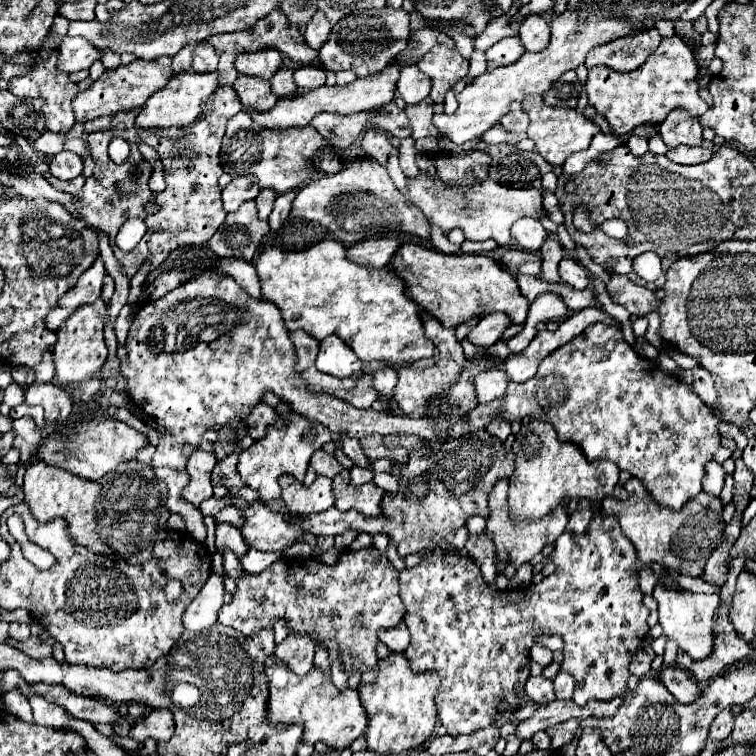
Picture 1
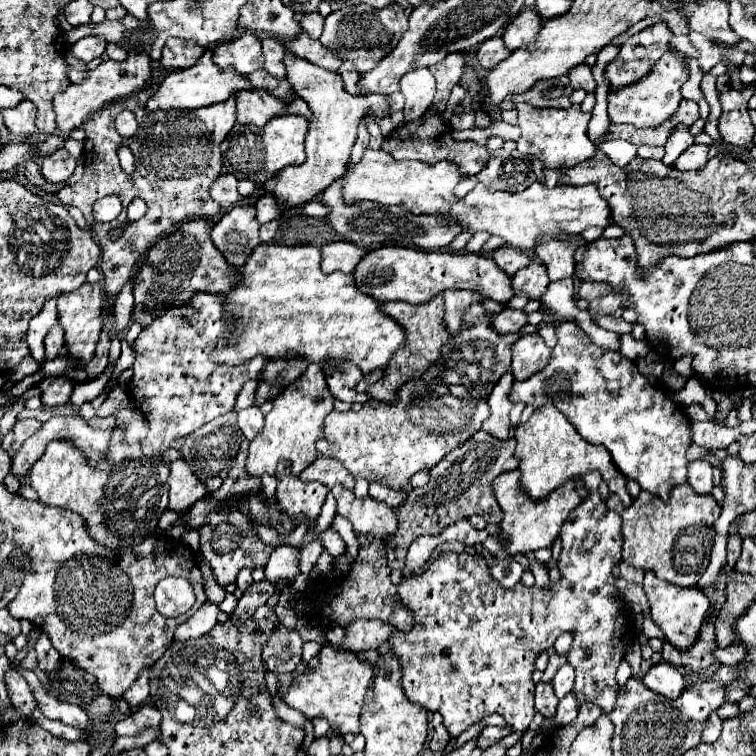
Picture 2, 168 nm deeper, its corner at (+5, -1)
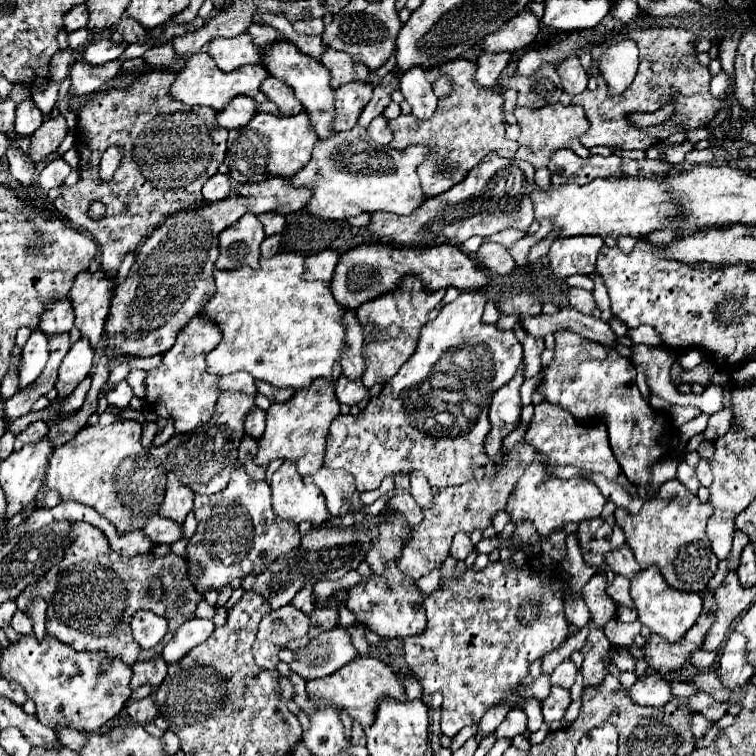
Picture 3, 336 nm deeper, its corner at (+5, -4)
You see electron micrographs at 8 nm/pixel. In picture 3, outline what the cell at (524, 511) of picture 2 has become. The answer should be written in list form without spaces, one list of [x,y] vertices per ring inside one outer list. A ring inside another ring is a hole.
[[[531,463],[525,467],[525,473],[515,483],[505,511],[511,515],[513,523],[531,521],[537,527],[537,533],[541,537],[547,537],[553,529],[559,529],[567,523],[581,523],[585,519],[599,517],[603,505],[605,497],[593,481],[583,477],[573,477],[569,481],[545,477],[545,467],[541,463]]]

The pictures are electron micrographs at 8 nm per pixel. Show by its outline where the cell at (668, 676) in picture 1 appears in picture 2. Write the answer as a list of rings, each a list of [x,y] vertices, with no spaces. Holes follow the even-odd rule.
[[[667,662],[653,664],[651,670],[643,676],[643,682],[647,688],[663,694],[669,700],[677,698],[687,686],[685,676],[675,666],[669,666]]]

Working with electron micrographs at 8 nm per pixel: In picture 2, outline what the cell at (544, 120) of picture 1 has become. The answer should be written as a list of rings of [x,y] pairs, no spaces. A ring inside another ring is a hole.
[[[523,102],[517,104],[517,112],[519,112],[519,128],[521,128],[517,150],[525,156],[539,158],[545,164],[545,168],[561,170],[595,156],[597,146],[587,138],[587,124],[591,120],[591,114],[581,112],[579,104],[573,104],[567,110],[559,110],[559,108],[535,108]]]

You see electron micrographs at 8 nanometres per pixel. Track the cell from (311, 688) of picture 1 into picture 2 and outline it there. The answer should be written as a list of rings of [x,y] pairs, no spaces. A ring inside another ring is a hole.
[[[325,644],[319,654],[317,668],[313,670],[307,668],[305,672],[297,674],[293,682],[287,686],[287,690],[277,690],[277,696],[291,708],[301,710],[309,720],[325,718],[339,736],[345,736],[349,732],[359,734],[361,706],[371,678],[373,678],[373,666],[361,662],[353,652],[335,650],[333,646]]]

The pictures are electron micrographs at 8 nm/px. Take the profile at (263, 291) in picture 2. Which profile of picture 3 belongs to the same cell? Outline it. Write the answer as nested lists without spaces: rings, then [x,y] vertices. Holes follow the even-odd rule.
[[[277,253],[269,259],[261,259],[261,267],[259,269],[251,269],[251,267],[241,267],[241,269],[235,269],[235,271],[215,271],[215,283],[217,283],[217,291],[215,295],[209,299],[209,303],[205,305],[205,309],[201,311],[201,315],[205,319],[211,319],[213,323],[219,325],[221,329],[221,343],[217,345],[217,349],[213,349],[209,353],[209,373],[217,375],[217,377],[223,377],[223,375],[229,375],[229,373],[237,373],[237,371],[249,371],[255,379],[261,379],[265,383],[271,383],[275,387],[293,387],[293,389],[303,389],[303,387],[309,387],[311,381],[315,381],[317,377],[325,377],[329,379],[331,377],[331,367],[333,363],[339,361],[339,355],[341,355],[341,349],[343,349],[343,327],[341,327],[341,317],[345,313],[345,309],[333,299],[331,295],[331,287],[329,283],[325,281],[305,281],[301,279],[301,273],[305,271],[305,255],[301,253]]]

